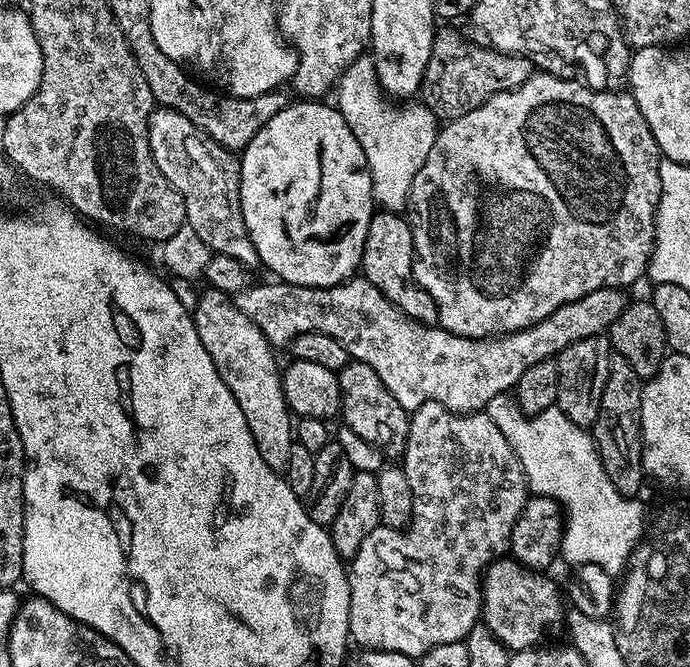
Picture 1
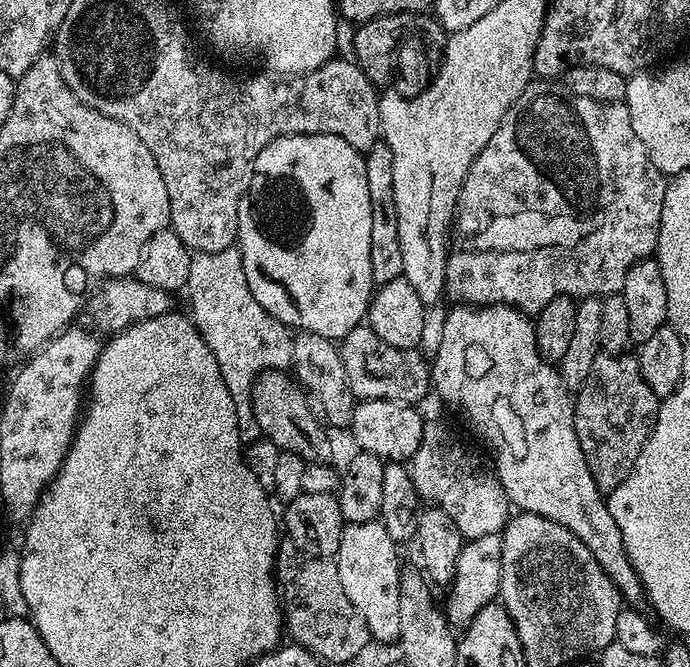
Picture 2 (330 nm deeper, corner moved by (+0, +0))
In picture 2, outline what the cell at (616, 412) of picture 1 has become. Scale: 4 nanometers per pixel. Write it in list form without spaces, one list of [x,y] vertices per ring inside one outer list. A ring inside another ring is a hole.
[[[597,354],[590,366],[590,374],[586,374],[586,382],[582,382],[582,386],[575,393],[572,417],[578,446],[582,448],[586,466],[601,490],[617,488],[630,474],[634,462],[638,462],[638,454],[642,454],[642,446],[646,446],[652,427],[656,425],[657,407],[658,397],[646,386],[646,382],[642,382],[635,355]]]

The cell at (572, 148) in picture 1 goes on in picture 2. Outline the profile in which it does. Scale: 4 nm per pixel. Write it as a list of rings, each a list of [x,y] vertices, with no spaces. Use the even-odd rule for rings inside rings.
[[[530,86],[506,110],[500,119],[494,138],[474,158],[470,170],[460,188],[458,211],[450,225],[450,243],[444,270],[444,291],[447,298],[460,306],[483,306],[485,304],[504,304],[516,308],[523,314],[537,314],[556,296],[571,298],[603,298],[619,293],[626,274],[639,260],[651,257],[656,249],[656,232],[660,228],[666,177],[650,162],[646,146],[638,142],[634,126],[630,126],[628,107],[622,102],[599,104],[585,96],[573,96],[559,100],[556,96],[544,96],[536,86]]]

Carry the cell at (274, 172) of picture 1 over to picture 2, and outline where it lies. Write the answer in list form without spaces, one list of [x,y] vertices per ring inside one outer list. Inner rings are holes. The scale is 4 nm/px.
[[[310,134],[309,136],[283,136],[270,146],[266,146],[254,158],[246,187],[240,196],[238,206],[238,222],[236,223],[236,239],[242,254],[242,266],[246,274],[246,286],[250,286],[250,294],[271,316],[292,330],[313,332],[333,342],[343,340],[350,330],[361,327],[368,315],[368,304],[372,300],[374,283],[371,278],[371,208],[369,191],[366,186],[366,166],[364,156],[350,142],[338,138],[334,134]]]

